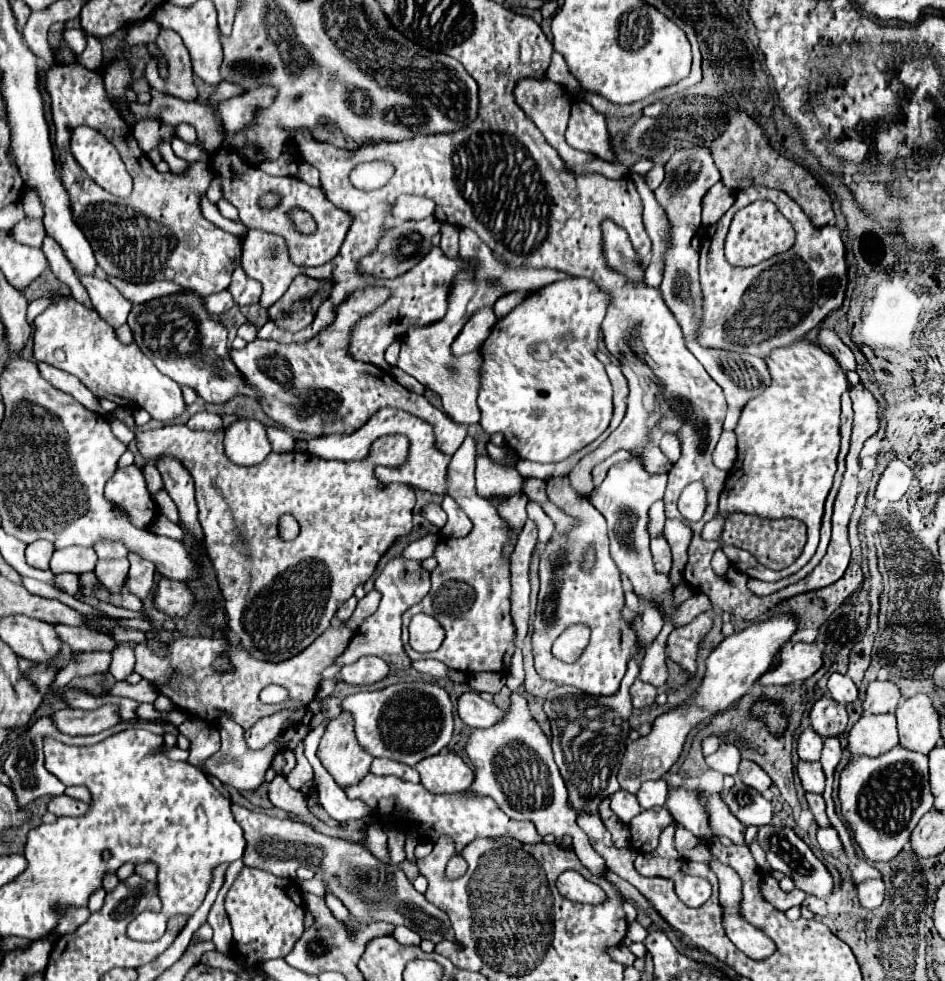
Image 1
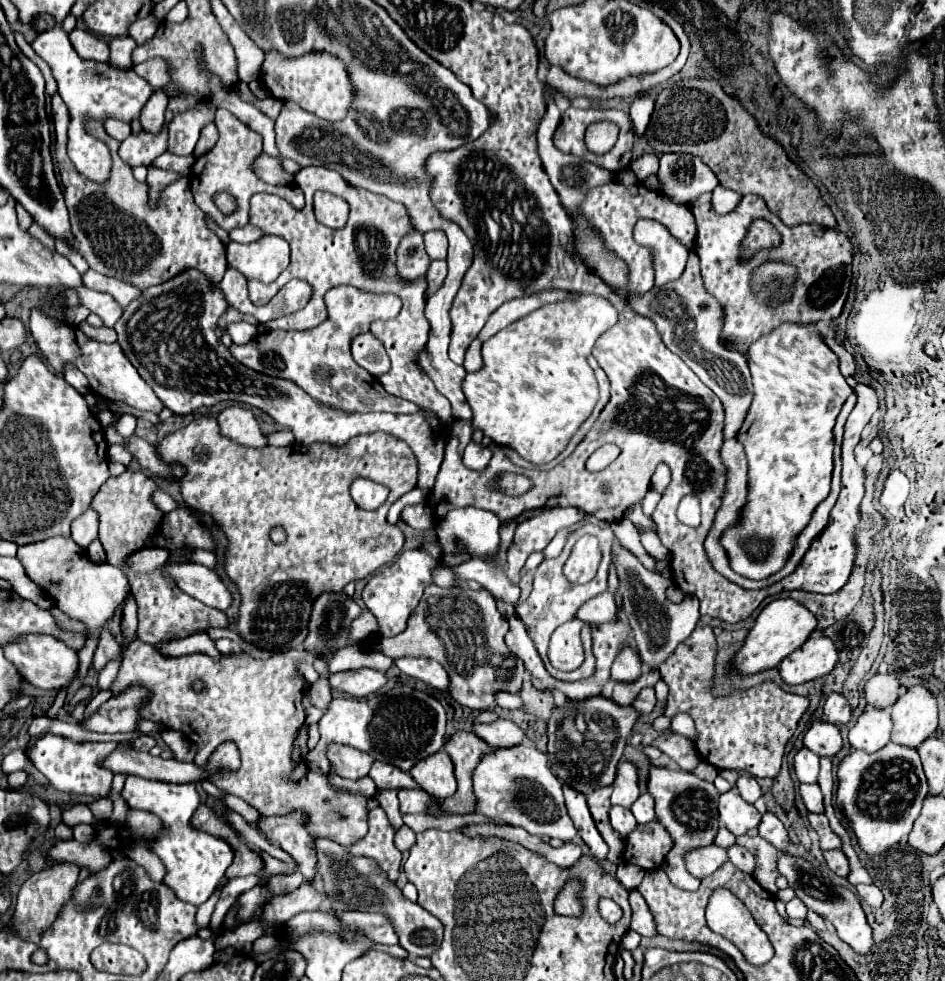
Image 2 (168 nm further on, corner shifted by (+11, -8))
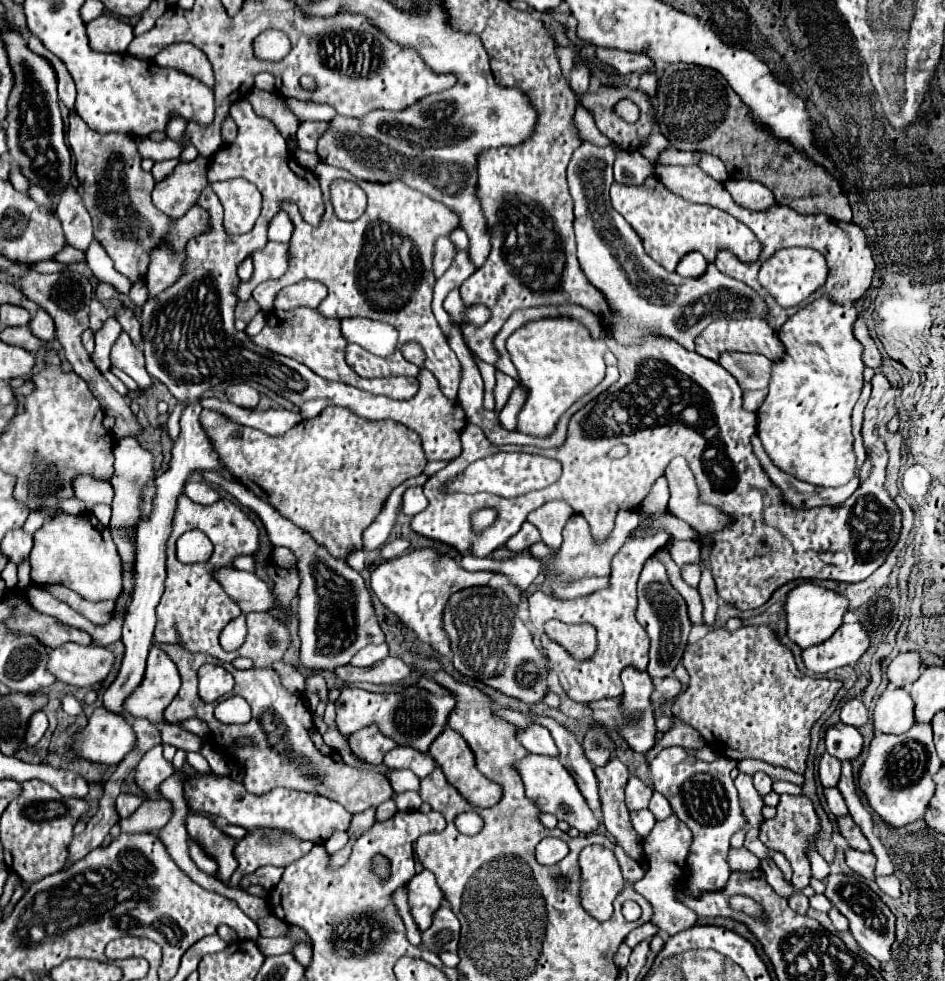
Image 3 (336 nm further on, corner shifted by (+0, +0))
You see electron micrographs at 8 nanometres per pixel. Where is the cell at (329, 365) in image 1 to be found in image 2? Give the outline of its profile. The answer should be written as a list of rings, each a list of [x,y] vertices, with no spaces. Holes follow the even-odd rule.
[[[340,285],[326,293],[326,307],[328,319],[314,329],[262,333],[256,335],[248,345],[232,345],[230,351],[242,365],[268,377],[288,379],[312,399],[328,407],[336,407],[344,413],[416,413],[416,405],[386,393],[378,379],[360,369],[360,365],[356,365],[350,355],[352,339],[366,333],[372,321],[392,319],[400,313],[400,297],[392,293],[370,293],[356,287]]]

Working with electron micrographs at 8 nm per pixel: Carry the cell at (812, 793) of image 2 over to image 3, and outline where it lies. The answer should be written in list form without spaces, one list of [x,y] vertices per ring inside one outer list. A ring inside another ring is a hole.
[[[825,789],[825,797],[827,797],[827,805],[835,817],[847,815],[847,805],[845,805],[839,789]]]

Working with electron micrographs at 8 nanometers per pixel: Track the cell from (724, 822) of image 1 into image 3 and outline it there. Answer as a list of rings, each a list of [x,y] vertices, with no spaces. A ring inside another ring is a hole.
[[[761,861],[761,869],[765,871],[767,875],[767,881],[769,885],[775,889],[775,893],[779,893],[781,897],[789,899],[793,893],[795,893],[795,887],[791,885],[791,881],[787,881],[783,877],[783,873],[777,869],[777,865],[773,861]]]

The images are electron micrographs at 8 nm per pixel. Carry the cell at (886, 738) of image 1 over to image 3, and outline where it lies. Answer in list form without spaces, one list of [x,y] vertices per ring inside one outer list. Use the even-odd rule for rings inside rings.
[[[887,687],[877,699],[873,725],[883,733],[905,733],[915,723],[913,699],[907,687]]]

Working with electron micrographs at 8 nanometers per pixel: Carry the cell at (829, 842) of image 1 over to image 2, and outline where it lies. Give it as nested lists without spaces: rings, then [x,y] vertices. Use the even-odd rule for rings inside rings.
[[[840,849],[824,851],[824,859],[826,859],[830,871],[834,871],[840,877],[846,877],[848,875],[848,859],[846,859],[846,855]]]

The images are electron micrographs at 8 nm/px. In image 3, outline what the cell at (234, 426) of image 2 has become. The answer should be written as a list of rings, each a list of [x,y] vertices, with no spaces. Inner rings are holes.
[[[247,383],[229,385],[225,393],[227,393],[227,397],[229,397],[231,403],[241,405],[241,407],[245,407],[245,409],[255,409],[257,403],[259,403],[259,393],[257,393],[257,389],[249,387]]]

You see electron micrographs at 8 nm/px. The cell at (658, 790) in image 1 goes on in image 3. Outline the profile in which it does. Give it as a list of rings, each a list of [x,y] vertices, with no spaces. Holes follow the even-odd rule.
[[[653,793],[653,797],[651,797],[651,803],[649,803],[649,811],[661,821],[661,819],[667,819],[671,813],[673,813],[673,809],[671,809],[671,805],[669,805],[669,801],[661,795],[661,793]]]

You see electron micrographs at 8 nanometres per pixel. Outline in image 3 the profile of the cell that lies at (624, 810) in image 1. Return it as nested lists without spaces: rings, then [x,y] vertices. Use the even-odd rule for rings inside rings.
[[[641,809],[641,811],[631,813],[631,821],[633,821],[635,831],[637,831],[643,839],[651,833],[651,829],[653,829],[655,823],[657,823],[657,819],[653,817],[653,813],[651,813],[649,809]]]

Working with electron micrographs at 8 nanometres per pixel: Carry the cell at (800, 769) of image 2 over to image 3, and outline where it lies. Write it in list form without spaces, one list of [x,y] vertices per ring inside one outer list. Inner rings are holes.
[[[825,753],[819,763],[819,777],[823,787],[837,787],[841,777],[841,761],[835,761],[835,757]]]

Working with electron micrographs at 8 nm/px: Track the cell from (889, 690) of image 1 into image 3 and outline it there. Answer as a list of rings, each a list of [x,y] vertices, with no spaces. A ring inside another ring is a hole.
[[[917,651],[899,653],[887,669],[887,677],[893,687],[905,687],[915,683],[919,673],[921,673],[921,655]]]

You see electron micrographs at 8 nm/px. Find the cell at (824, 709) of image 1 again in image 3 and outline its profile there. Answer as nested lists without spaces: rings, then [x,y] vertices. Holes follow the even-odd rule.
[[[839,723],[827,729],[825,745],[827,745],[827,753],[837,757],[839,761],[853,761],[863,751],[863,737],[855,727],[847,727]]]

